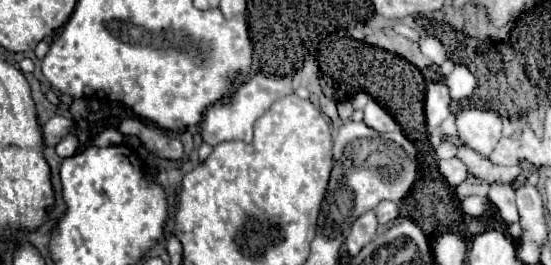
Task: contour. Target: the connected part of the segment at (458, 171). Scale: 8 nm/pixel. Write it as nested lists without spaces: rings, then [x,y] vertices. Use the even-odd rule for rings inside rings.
[[[457,158],[439,160],[439,172],[449,182],[449,186],[453,186],[453,188],[457,188],[467,178],[467,168]]]

